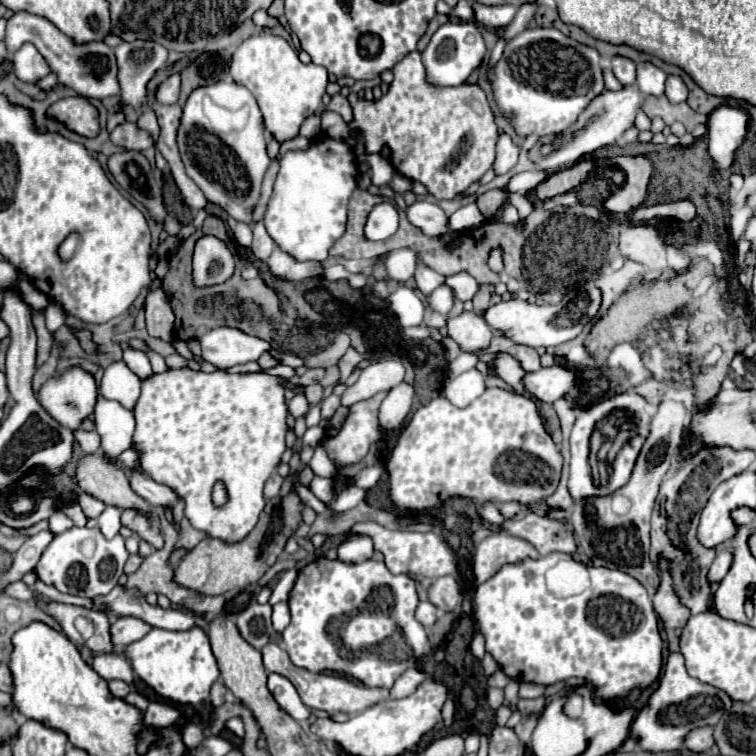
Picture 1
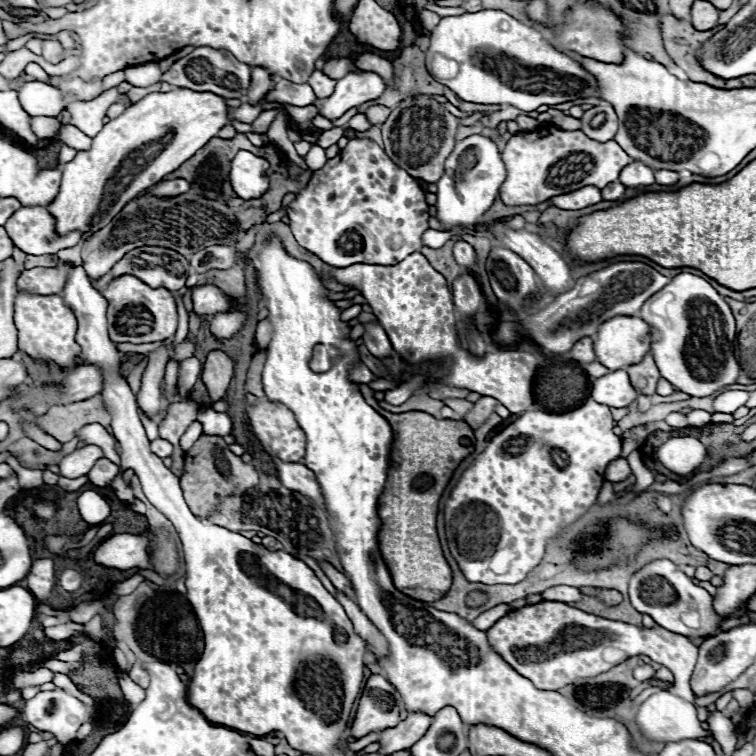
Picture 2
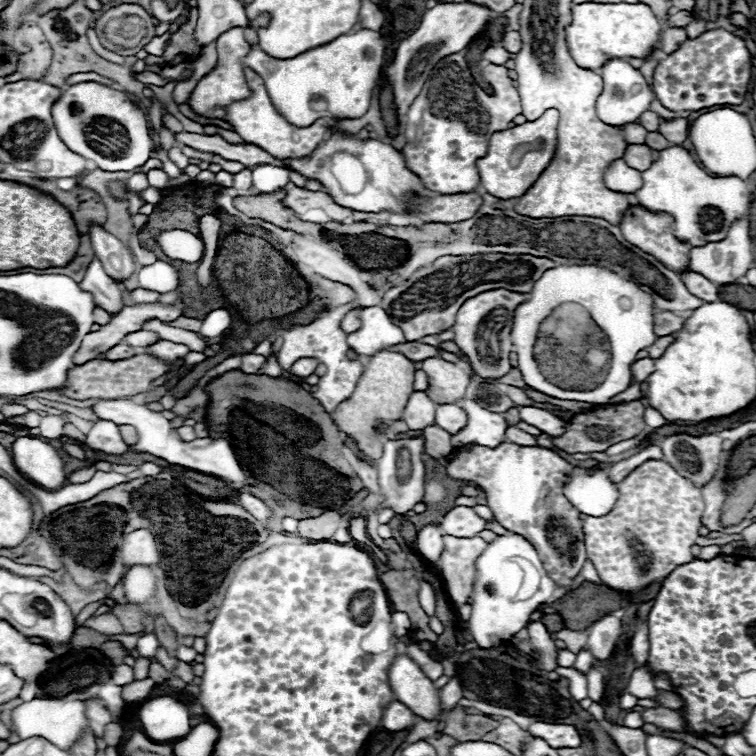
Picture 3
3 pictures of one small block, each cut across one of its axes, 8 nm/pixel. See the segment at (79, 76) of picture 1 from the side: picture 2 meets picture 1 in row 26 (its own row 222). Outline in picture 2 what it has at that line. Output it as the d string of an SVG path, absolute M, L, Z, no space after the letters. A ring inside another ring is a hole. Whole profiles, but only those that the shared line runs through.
M20 208L4 224L10 240L26 254L58 254L60 250L74 248L82 242L82 232L68 232L68 236L56 236L56 220L46 208Z

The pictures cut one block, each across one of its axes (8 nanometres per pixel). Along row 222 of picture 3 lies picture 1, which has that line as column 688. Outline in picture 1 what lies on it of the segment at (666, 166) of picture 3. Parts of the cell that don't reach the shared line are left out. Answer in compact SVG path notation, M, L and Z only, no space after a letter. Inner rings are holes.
M670 654L664 674L660 676L660 684L650 696L646 708L638 714L632 724L632 734L640 740L640 746L648 752L670 752L682 748L684 736L700 726L714 726L724 712L732 706L732 700L726 692L702 684L696 678L688 676L684 668L684 656Z

